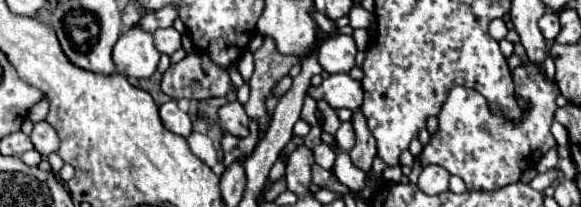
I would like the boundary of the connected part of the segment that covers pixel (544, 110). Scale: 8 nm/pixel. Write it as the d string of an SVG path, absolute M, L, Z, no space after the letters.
M519 65L513 71L515 93L521 95L531 107L523 113L519 125L509 123L505 117L493 115L485 97L467 87L451 89L441 113L439 131L431 137L429 145L423 147L421 165L441 165L451 175L459 175L469 191L497 191L505 185L517 183L521 173L535 167L539 159L555 147L551 135L551 123L557 109L555 97L559 89L555 83L545 81L545 67L539 65Z

